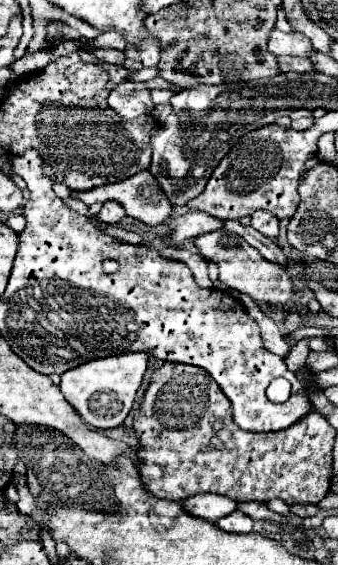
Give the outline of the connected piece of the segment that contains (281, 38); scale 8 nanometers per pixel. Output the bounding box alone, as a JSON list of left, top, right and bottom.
[267,29,315,57]

